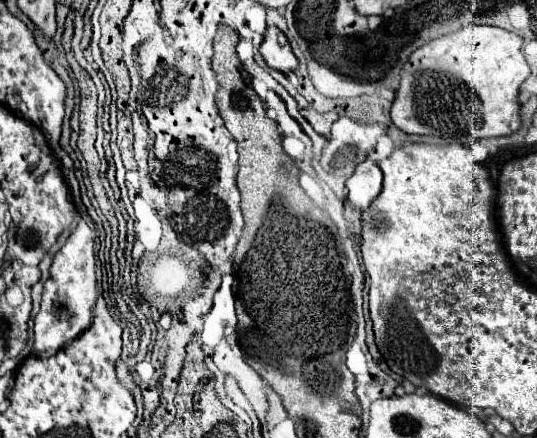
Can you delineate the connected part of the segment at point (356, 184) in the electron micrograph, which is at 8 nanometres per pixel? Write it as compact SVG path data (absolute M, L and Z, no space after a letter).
M371 158L361 162L355 168L353 176L347 180L349 204L365 212L371 206L371 202L381 194L381 180L383 180L383 172Z

